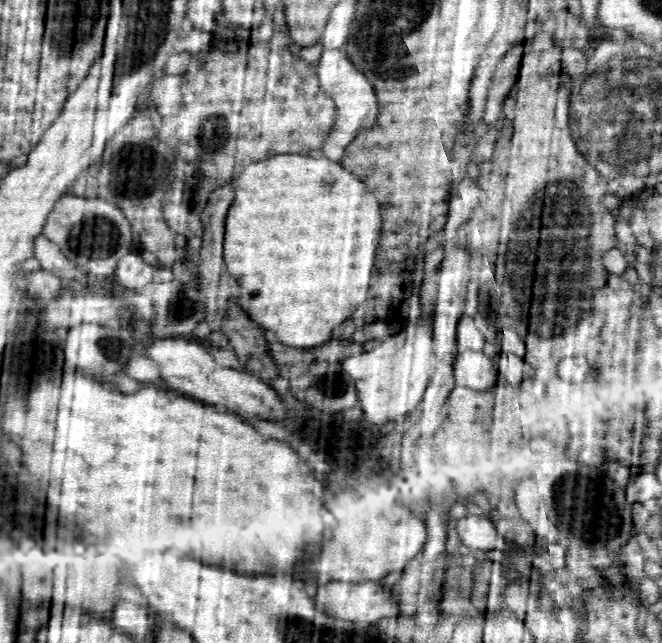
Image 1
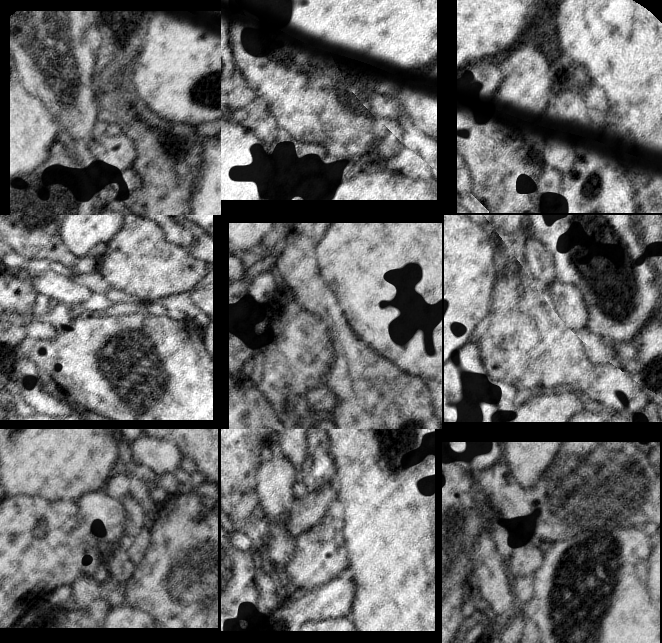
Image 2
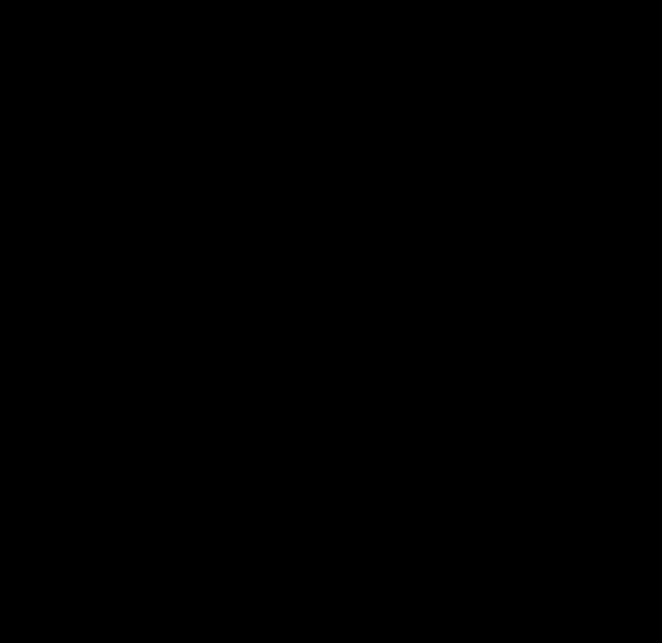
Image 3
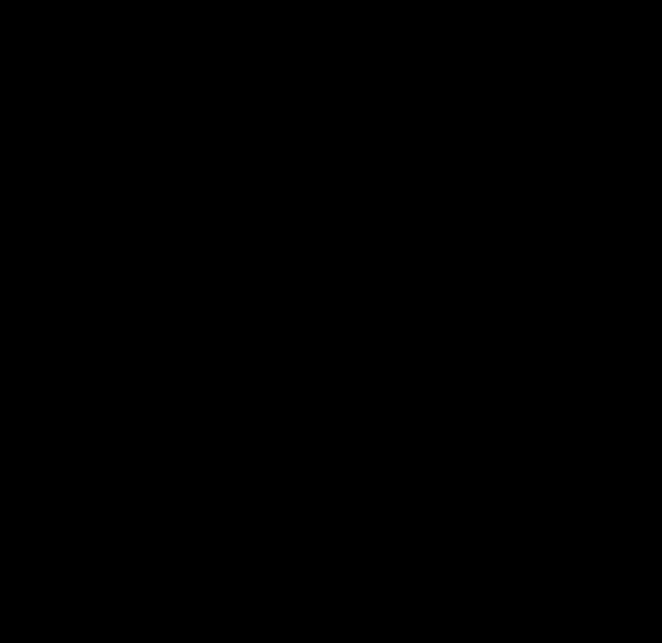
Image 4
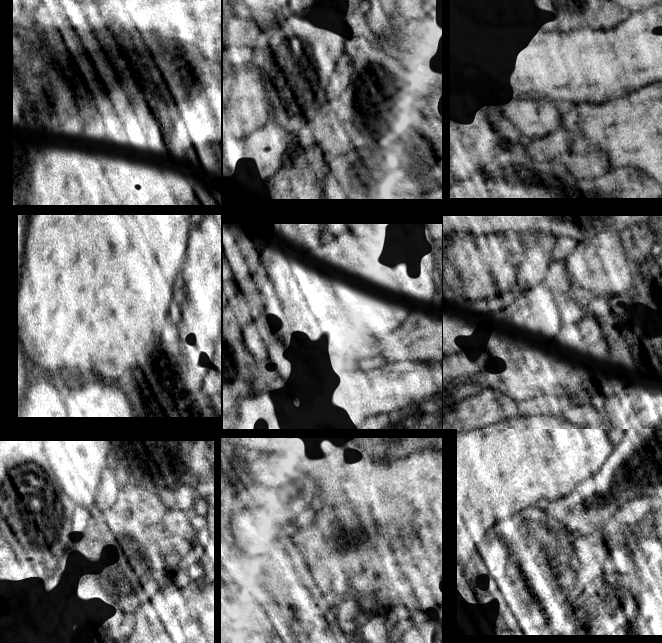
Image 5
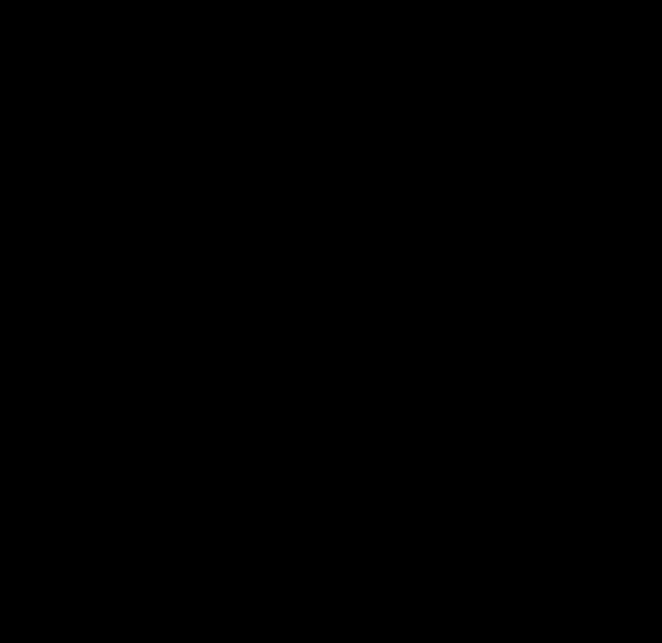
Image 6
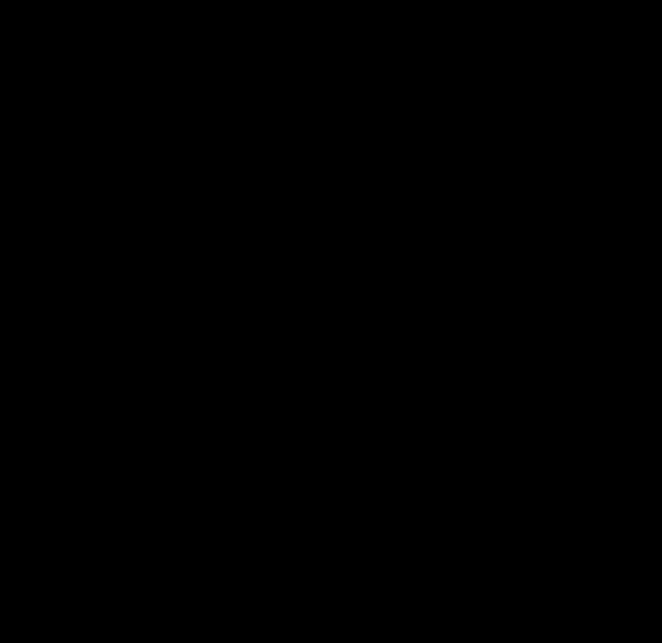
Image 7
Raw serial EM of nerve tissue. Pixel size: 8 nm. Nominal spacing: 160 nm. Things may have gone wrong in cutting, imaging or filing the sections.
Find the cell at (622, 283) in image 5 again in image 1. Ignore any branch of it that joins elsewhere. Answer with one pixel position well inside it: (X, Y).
(308, 4)

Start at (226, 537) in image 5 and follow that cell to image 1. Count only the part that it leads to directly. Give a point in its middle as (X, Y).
(526, 403)

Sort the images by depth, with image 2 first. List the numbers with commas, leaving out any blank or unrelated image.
2, 1, 5

